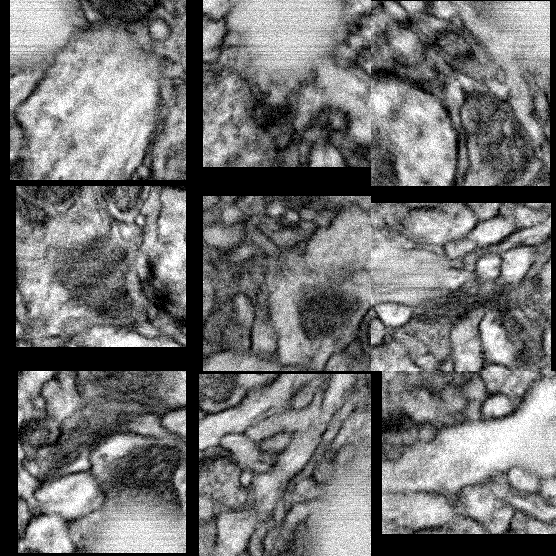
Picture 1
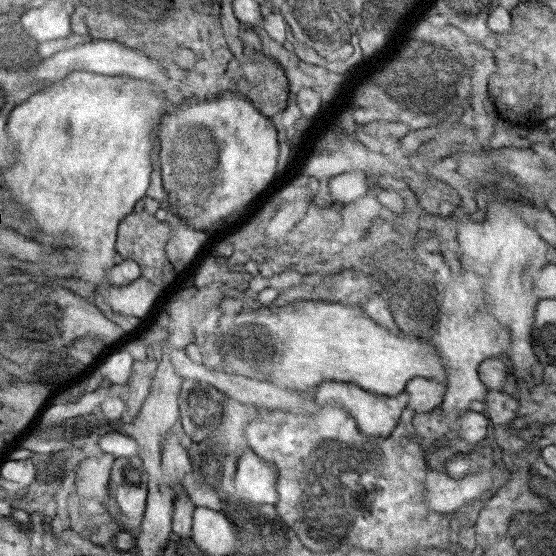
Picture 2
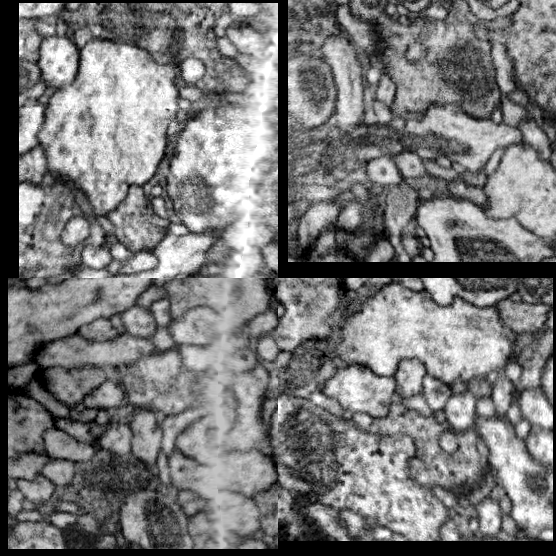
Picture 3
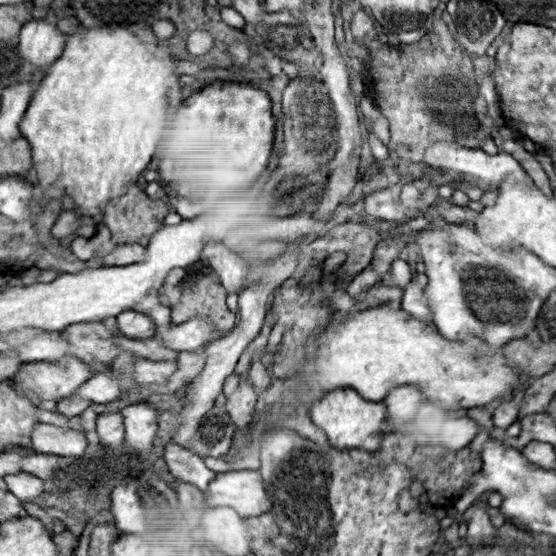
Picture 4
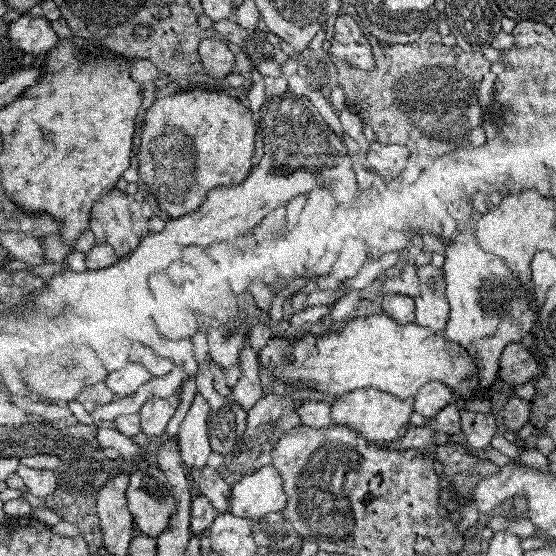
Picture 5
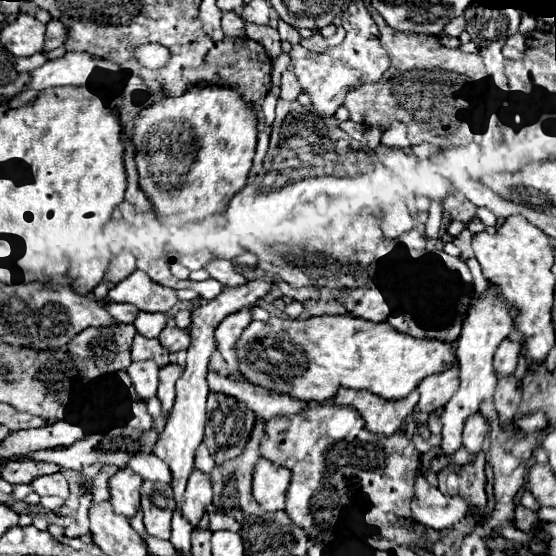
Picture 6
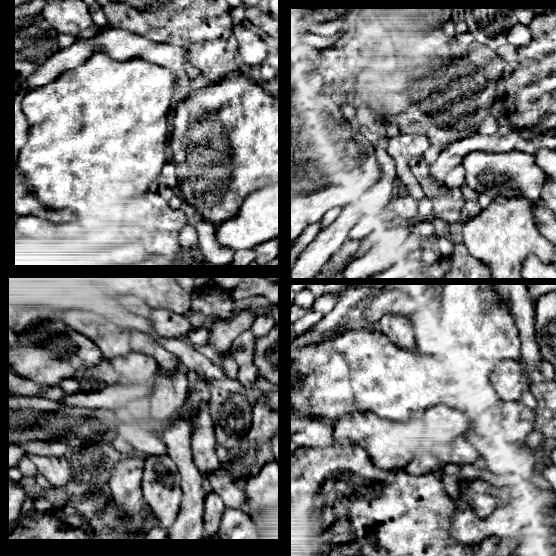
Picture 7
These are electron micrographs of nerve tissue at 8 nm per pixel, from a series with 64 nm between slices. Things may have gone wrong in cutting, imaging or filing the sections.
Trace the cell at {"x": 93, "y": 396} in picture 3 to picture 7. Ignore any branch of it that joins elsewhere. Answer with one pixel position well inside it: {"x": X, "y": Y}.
{"x": 140, "y": 367}

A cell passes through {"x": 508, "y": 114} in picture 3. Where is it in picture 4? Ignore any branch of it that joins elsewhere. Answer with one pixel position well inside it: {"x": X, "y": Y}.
{"x": 514, "y": 148}

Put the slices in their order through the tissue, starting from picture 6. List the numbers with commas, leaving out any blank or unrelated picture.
6, 2, 7, 5, 1, 4, 3

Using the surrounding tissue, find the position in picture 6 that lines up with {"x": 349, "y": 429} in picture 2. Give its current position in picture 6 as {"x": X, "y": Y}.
{"x": 356, "y": 429}

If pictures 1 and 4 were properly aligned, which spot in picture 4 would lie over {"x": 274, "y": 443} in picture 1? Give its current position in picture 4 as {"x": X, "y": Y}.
{"x": 257, "y": 254}

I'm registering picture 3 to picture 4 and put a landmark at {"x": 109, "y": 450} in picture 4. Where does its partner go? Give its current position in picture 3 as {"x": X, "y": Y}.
{"x": 118, "y": 457}

